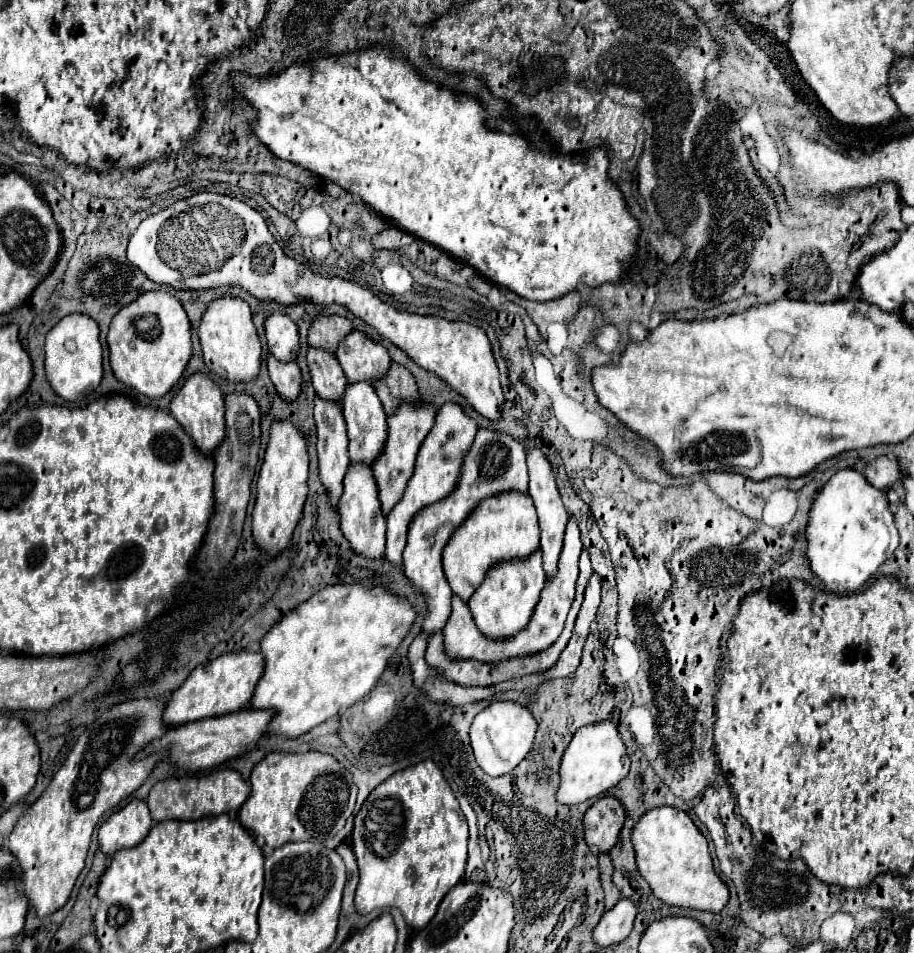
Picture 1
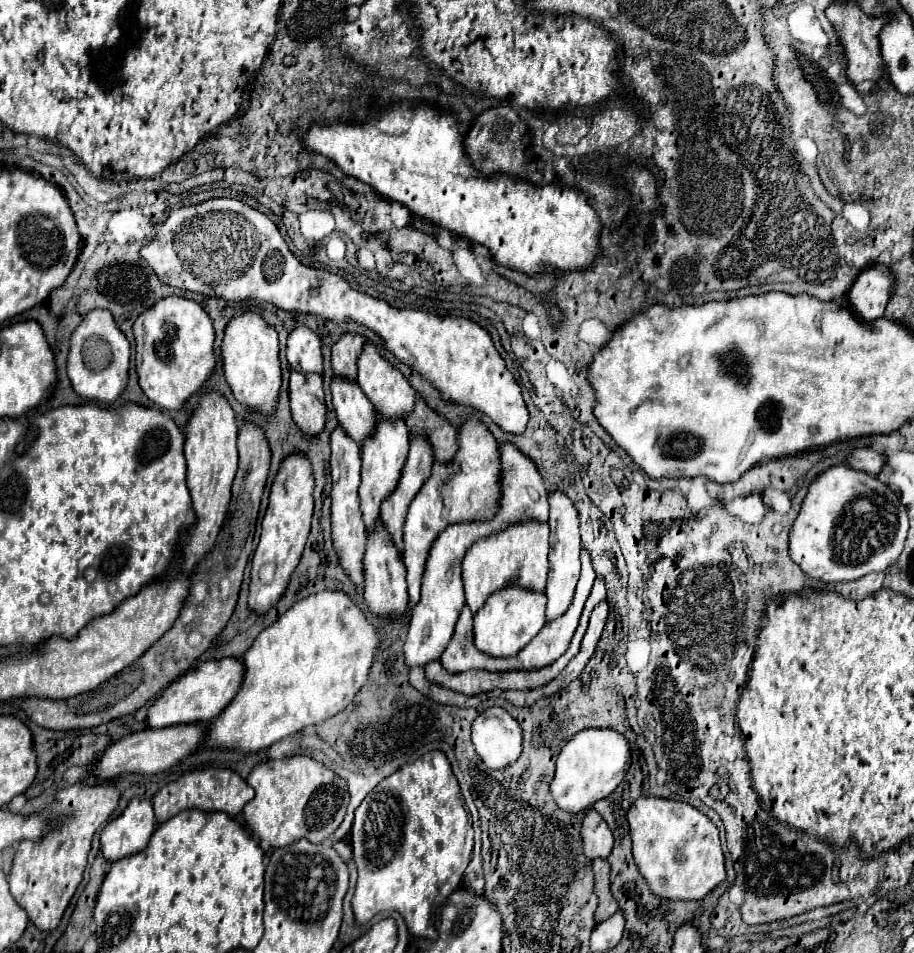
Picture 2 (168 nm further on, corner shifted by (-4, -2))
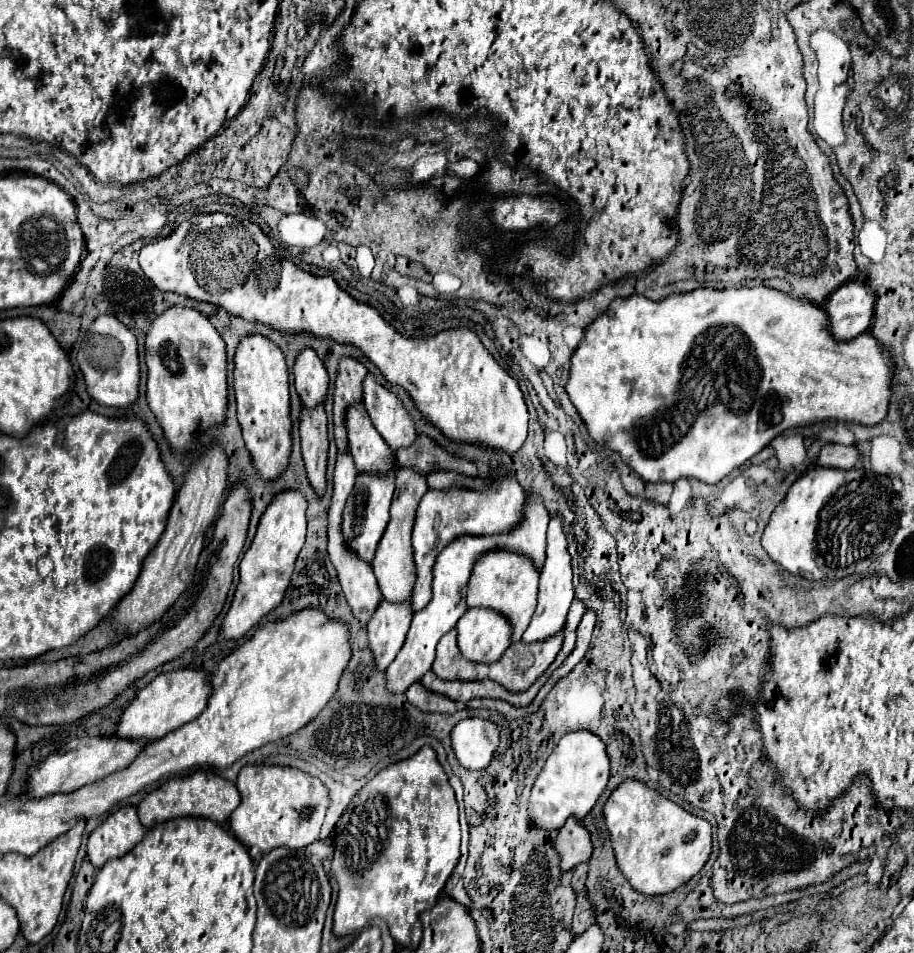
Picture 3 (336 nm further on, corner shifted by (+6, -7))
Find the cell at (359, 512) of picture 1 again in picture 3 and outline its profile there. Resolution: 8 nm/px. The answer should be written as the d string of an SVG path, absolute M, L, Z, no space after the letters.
M380 601L374 615L368 621L368 643L376 657L376 667L386 671L400 651L404 637L412 621L410 605Z

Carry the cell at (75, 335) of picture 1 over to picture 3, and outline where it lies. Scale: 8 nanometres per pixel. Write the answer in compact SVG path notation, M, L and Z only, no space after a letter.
M100 315L88 327L88 353L80 349L76 355L78 369L84 375L88 395L106 407L128 407L134 403L138 395L138 381L140 381L140 367L138 367L138 345L136 337L118 323L112 315Z

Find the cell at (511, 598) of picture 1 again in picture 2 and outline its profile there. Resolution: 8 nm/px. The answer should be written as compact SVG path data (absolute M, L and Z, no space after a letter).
M510 586L492 594L492 598L488 598L488 602L474 614L474 646L478 646L480 652L496 658L498 656L508 658L516 654L546 624L544 606L546 606L544 594L530 592L520 586Z

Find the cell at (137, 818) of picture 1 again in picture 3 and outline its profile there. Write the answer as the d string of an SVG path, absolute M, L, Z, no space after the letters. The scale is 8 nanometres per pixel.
M124 805L92 831L88 837L88 859L96 869L100 869L106 861L132 851L144 835L146 829L140 823L138 809Z

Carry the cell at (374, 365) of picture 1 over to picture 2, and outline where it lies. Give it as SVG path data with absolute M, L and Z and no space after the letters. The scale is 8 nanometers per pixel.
M370 342L364 346L364 352L360 354L356 382L364 390L364 394L374 404L374 408L378 410L378 414L382 418L400 418L402 420L406 414L412 412L412 406L416 404L416 390L408 384L408 380L402 376L400 370L396 370L376 352L376 348Z

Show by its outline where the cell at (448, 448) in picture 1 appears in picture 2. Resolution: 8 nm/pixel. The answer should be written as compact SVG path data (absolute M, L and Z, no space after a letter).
M470 418L458 432L458 444L460 450L450 464L434 462L432 476L408 508L402 560L408 570L408 594L414 604L420 600L424 562L428 560L428 550L432 548L432 542L438 538L438 534L448 524L474 520L484 522L484 518L492 518L492 514L496 514L496 506L500 506L500 450L496 438L480 420Z

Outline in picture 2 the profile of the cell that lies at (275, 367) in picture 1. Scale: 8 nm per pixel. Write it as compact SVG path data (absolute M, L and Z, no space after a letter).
M290 372L292 418L306 438L316 438L326 424L326 404L320 374Z

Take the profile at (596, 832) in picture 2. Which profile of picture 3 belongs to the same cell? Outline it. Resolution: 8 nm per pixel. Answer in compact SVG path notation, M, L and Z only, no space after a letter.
M570 817L558 831L556 847L562 855L562 869L574 869L592 857L592 839L582 821Z

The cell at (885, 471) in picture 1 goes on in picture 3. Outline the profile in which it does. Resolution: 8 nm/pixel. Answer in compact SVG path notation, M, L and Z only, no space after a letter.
M838 443L824 445L816 459L820 467L836 467L836 469L854 469L858 461L860 461L860 451L856 447L844 447Z

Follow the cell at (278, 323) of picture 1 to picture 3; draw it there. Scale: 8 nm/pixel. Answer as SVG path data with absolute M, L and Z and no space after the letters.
M302 349L294 361L294 385L306 407L316 407L328 391L328 373L314 349Z

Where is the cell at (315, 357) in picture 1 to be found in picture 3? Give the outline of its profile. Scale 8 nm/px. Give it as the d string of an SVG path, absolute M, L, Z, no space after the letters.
M362 403L350 407L346 413L344 427L348 437L348 451L354 457L358 473L388 471L394 465L394 451L386 447L386 441L378 435Z

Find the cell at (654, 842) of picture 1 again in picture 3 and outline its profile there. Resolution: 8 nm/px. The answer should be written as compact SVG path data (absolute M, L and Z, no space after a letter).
M626 781L612 791L604 805L604 819L618 869L642 895L652 897L676 891L696 877L710 859L712 825L638 781Z

